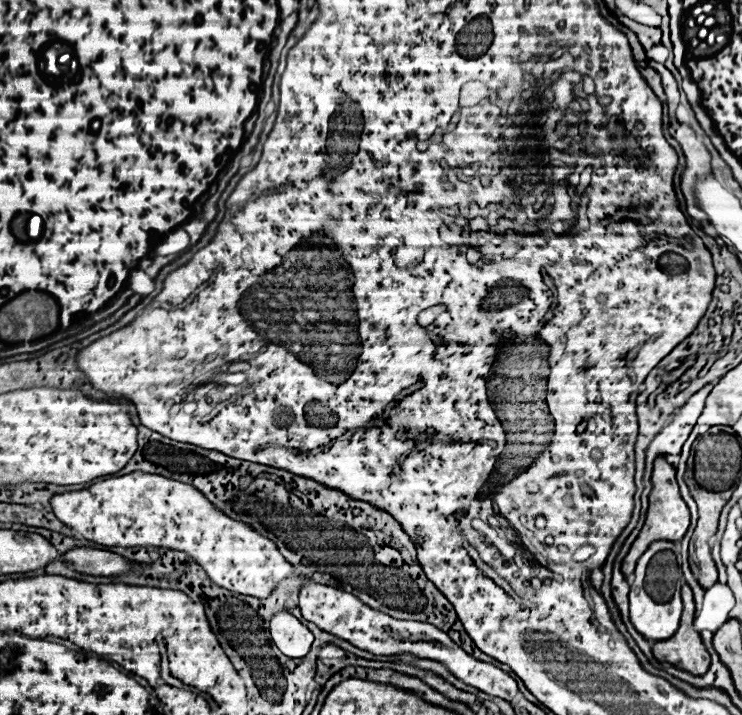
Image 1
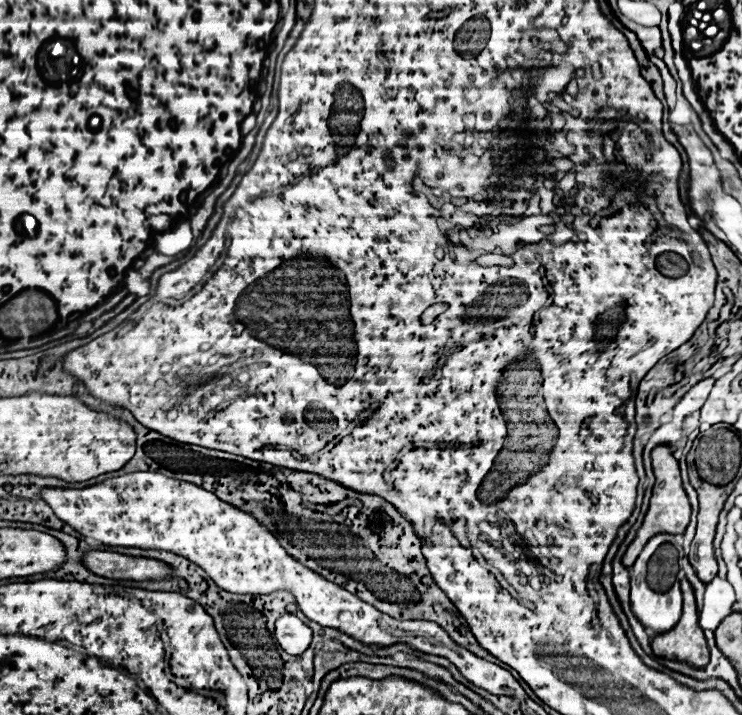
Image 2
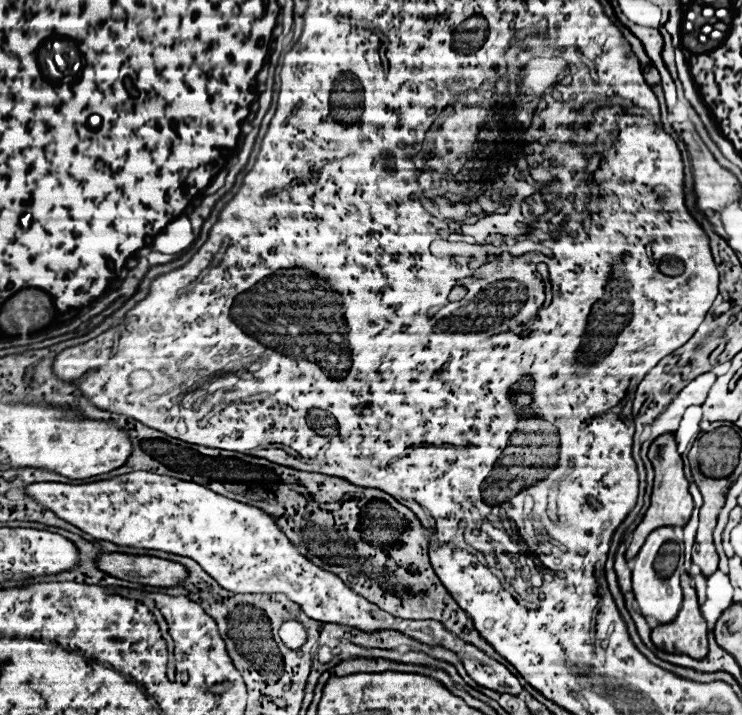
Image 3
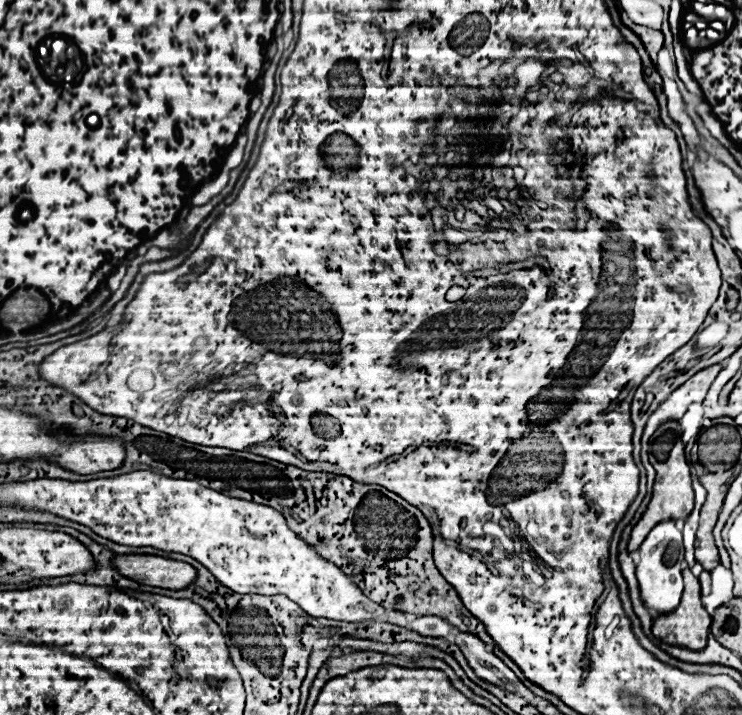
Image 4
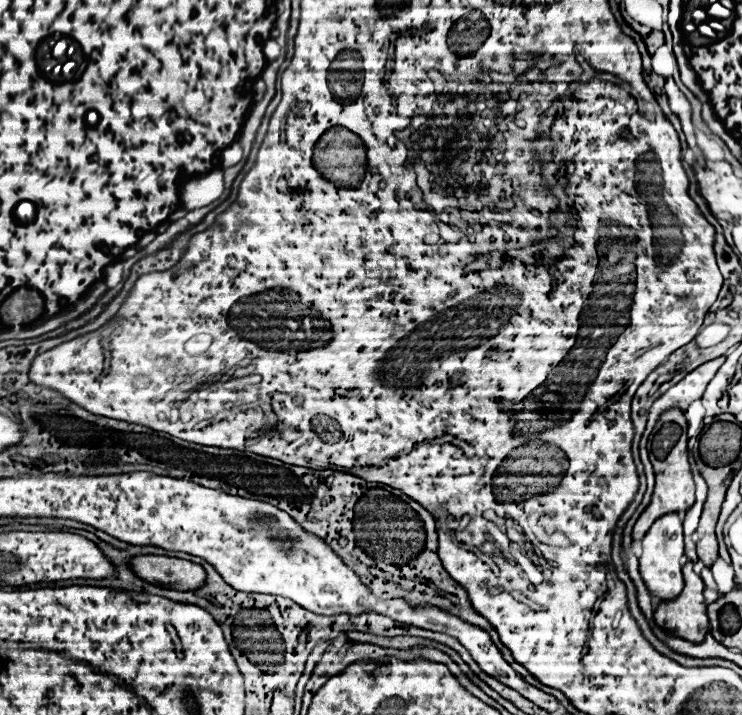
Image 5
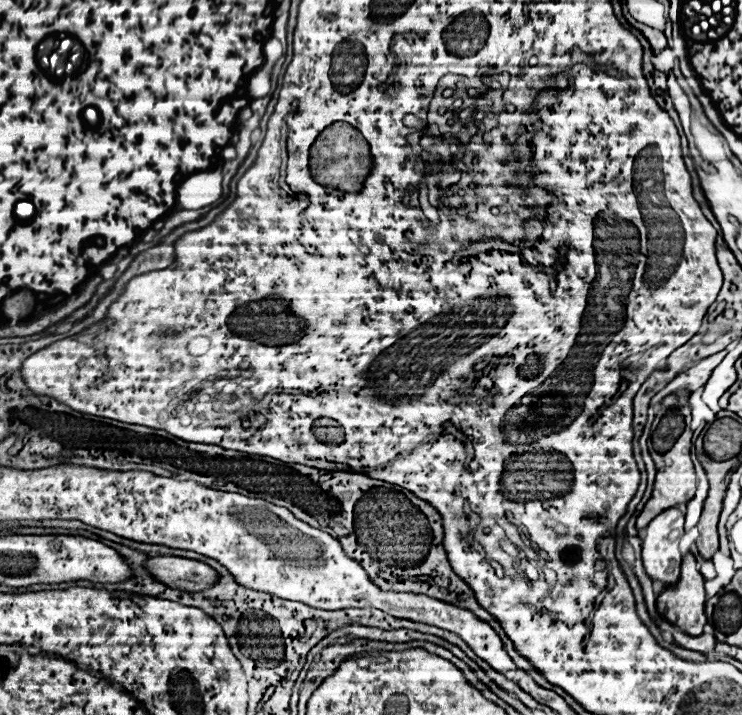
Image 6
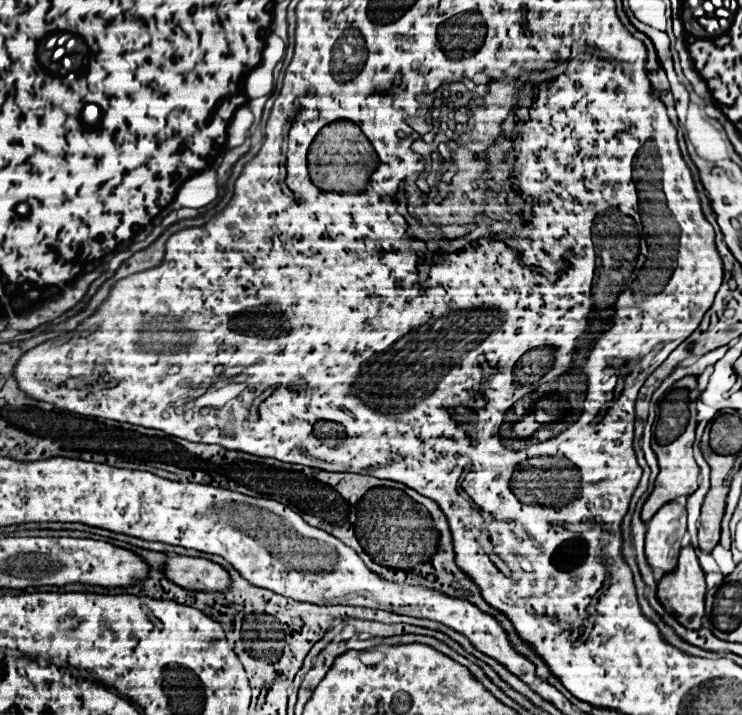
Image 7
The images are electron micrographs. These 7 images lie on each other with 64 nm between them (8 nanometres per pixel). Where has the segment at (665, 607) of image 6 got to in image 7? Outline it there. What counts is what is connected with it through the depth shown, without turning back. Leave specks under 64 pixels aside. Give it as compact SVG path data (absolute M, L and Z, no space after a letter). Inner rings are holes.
M688 544L680 550L678 564L658 582L658 600L676 614L686 628L700 628L704 616L706 582L694 548Z

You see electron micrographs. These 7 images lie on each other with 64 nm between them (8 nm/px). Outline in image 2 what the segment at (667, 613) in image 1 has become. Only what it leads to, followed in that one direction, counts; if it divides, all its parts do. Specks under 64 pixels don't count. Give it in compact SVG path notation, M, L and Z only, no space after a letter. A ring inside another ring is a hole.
M660 532L656 536L652 536L648 540L648 544L644 546L644 550L640 552L638 560L634 562L632 566L632 594L630 594L630 600L632 600L632 606L634 606L634 614L636 618L652 632L666 632L668 628L672 628L672 624L676 624L676 620L680 618L680 608L682 608L682 592L678 588L678 580L672 584L672 588L668 592L656 592L648 586L648 562L652 558L652 554L658 550L658 546L662 544L674 544L674 542L682 542L682 536L680 534L666 534L666 532Z

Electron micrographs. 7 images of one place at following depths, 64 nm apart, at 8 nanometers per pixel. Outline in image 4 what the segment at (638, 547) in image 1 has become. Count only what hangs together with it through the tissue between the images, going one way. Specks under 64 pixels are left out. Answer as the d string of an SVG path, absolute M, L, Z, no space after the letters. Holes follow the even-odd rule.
M667 421L658 428L651 438L651 441L654 441L668 431L677 434L676 444L672 446L672 450L668 452L668 456L666 456L664 460L656 460L650 456L650 464L656 468L656 482L654 482L653 485L652 500L650 500L646 512L642 514L640 522L638 522L638 524L634 526L634 530L632 530L632 538L630 538L630 544L628 544L628 550L630 550L630 552L636 550L636 548L642 544L644 536L646 536L660 520L670 520L670 518L674 518L674 520L678 520L678 518L686 520L688 514L690 514L692 508L694 508L694 490L692 490L690 466L689 463L686 462L686 456L684 456L684 444L682 444L682 440L679 436L680 430L681 425L679 421Z

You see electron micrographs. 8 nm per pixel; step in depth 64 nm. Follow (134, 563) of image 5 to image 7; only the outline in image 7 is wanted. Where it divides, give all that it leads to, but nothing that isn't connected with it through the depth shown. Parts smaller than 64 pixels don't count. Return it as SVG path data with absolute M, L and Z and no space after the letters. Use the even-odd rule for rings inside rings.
M188 556L168 558L166 576L182 588L200 588L202 592L224 592L232 582L220 564Z

